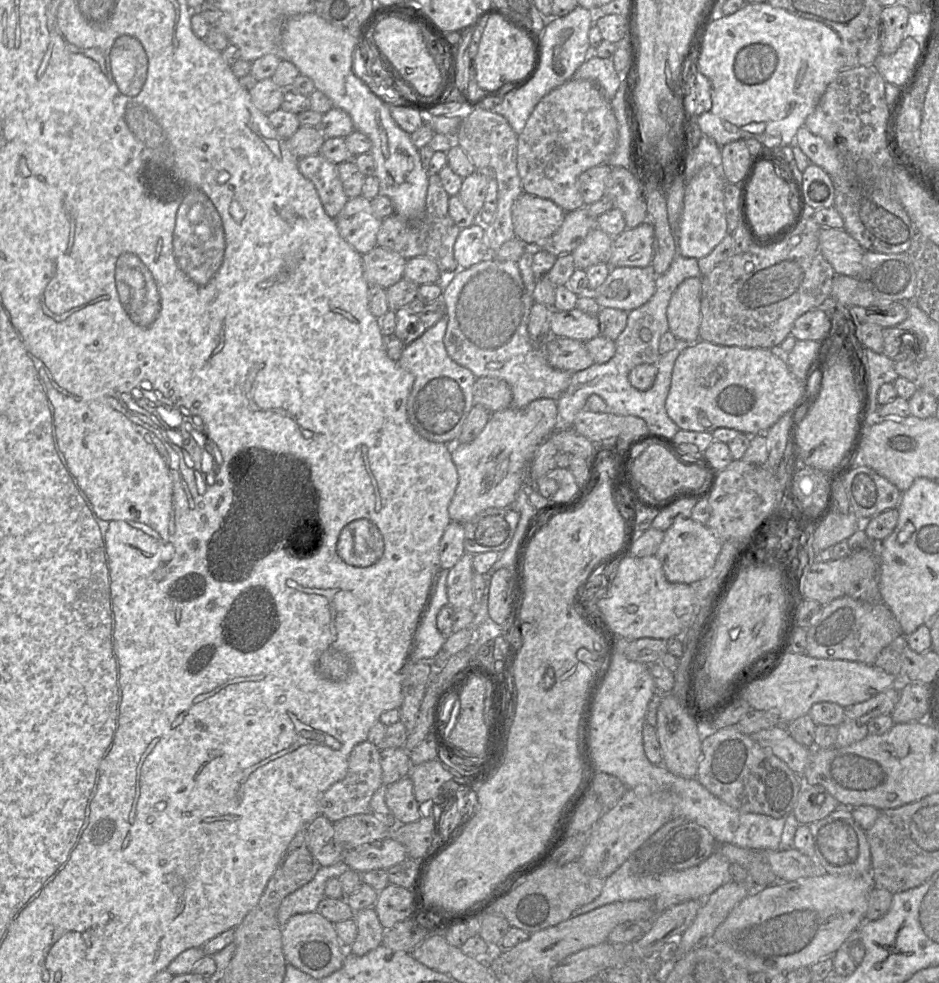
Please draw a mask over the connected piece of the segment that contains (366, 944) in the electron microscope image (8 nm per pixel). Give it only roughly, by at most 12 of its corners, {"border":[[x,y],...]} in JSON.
{"border":[[373,907],[354,913],[357,937],[346,950],[363,956],[382,944]]}

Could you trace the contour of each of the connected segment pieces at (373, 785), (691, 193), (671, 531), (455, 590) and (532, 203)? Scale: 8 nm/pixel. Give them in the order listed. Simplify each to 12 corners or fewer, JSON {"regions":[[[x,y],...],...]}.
{"regions":[[[357,744],[343,779],[320,798],[331,822],[371,813],[383,785],[380,749]],[[706,165],[686,184],[678,253],[699,260],[728,234],[727,184]],[[691,518],[676,519],[655,553],[670,582],[712,569],[722,541]],[[473,555],[448,571],[448,605],[473,608]],[[523,192],[512,206],[515,237],[541,245],[565,213]]]}

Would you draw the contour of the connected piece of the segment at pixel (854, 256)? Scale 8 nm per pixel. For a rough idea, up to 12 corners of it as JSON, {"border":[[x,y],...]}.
{"border":[[821,227],[836,275],[859,277],[864,249],[845,230]]}

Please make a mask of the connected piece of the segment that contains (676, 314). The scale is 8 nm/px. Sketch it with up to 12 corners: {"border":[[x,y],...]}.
{"border":[[699,277],[681,282],[668,307],[669,330],[700,341]]}

